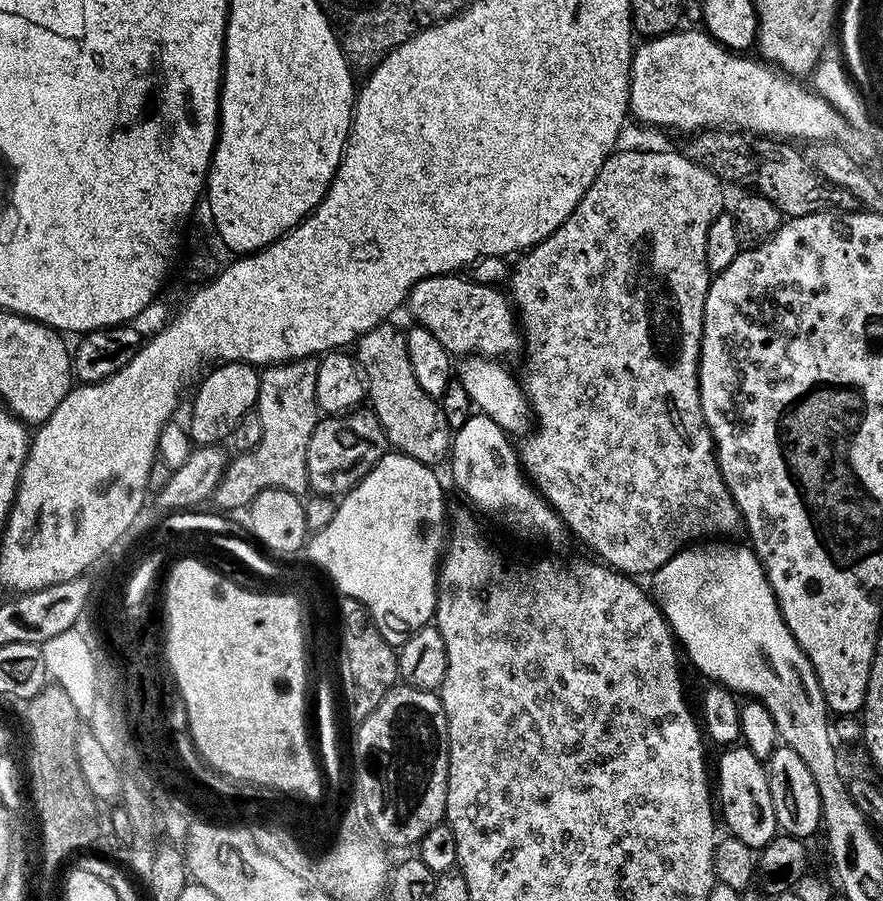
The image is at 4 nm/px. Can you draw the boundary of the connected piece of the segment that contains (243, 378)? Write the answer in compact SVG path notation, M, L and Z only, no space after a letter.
M243 360L220 362L200 384L192 400L192 417L186 421L186 429L193 445L219 445L231 437L234 426L256 407L260 393L260 372Z

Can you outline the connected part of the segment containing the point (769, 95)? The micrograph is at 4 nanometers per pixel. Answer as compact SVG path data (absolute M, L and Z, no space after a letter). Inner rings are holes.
M703 30L682 31L635 45L628 107L642 123L677 128L683 134L731 126L788 142L840 142L849 134L850 127L842 114L811 87L803 88L799 79L759 58L751 60L751 55L729 52Z

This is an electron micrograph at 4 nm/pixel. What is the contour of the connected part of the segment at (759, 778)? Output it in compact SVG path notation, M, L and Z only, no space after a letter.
M728 746L720 756L720 765L714 768L714 776L720 779L718 788L718 812L728 823L727 831L753 850L765 848L778 835L774 802L770 798L770 786L765 765L743 746Z

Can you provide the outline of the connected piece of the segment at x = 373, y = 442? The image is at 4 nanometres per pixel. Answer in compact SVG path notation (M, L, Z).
M360 411L328 414L317 419L314 434L310 434L310 450L306 454L308 487L313 493L343 497L389 451L390 445L378 418L371 411Z

